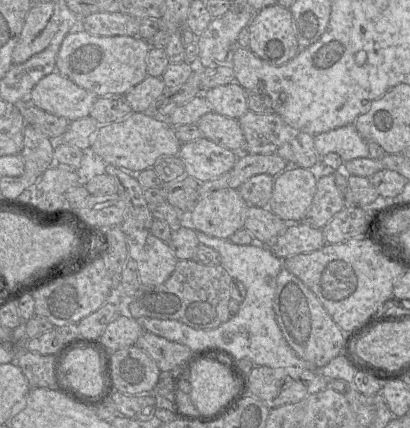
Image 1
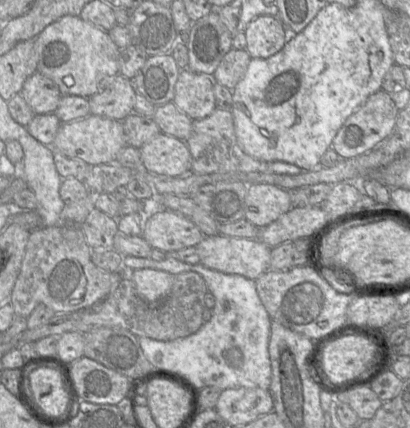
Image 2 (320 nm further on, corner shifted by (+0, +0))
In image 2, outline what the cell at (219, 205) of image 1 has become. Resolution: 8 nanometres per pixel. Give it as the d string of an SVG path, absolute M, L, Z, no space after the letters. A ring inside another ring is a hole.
M170 210L151 216L141 235L153 249L171 253L195 247L204 238L200 229L189 219Z

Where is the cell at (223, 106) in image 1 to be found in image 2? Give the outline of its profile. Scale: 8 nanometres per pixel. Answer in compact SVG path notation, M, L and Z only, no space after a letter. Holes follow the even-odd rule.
M182 69L172 102L192 120L203 119L216 109L213 83L212 75Z

